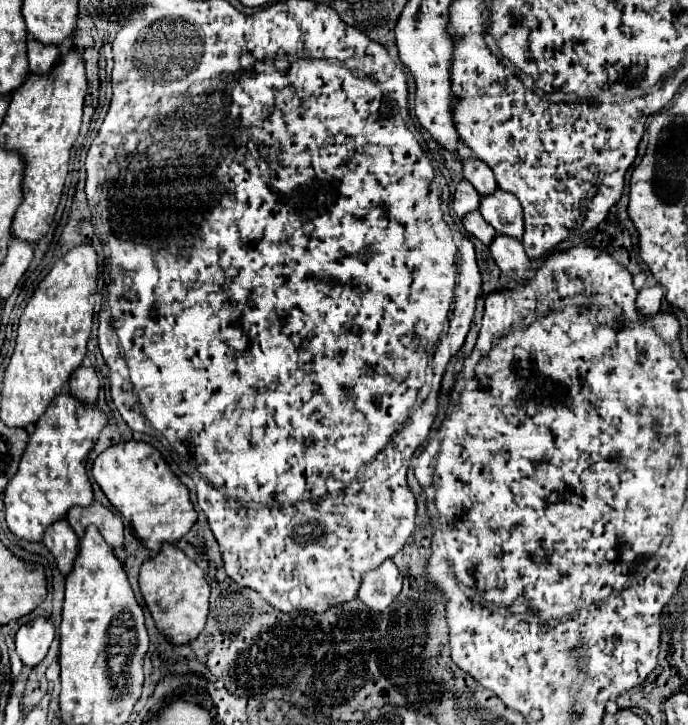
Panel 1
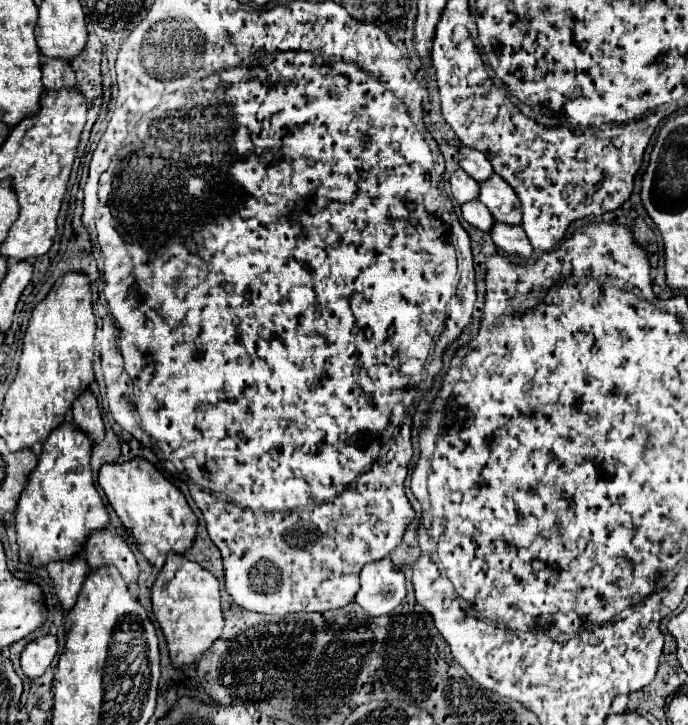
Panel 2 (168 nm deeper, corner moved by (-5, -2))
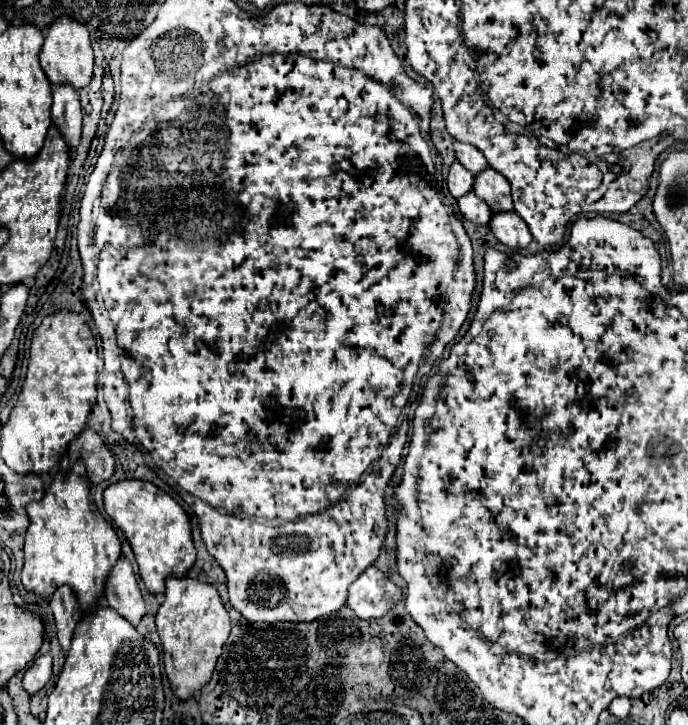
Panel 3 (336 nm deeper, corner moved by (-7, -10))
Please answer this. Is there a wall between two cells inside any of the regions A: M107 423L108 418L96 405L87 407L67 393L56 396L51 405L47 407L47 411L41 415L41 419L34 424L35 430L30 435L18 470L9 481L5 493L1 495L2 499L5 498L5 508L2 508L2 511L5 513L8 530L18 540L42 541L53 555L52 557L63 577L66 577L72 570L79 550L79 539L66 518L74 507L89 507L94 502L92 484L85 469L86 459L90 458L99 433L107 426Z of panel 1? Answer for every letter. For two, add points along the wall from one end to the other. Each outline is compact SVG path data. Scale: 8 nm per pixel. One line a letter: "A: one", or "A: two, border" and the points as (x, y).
A: two, border (65, 519), (55, 521), (44, 532), (42, 540)

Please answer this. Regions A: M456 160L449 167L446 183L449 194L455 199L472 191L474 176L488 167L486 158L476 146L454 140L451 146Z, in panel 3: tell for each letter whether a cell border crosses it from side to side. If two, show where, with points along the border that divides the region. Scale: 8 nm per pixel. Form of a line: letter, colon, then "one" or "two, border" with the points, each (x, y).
A: two, border (456, 159), (465, 166), (474, 175)

